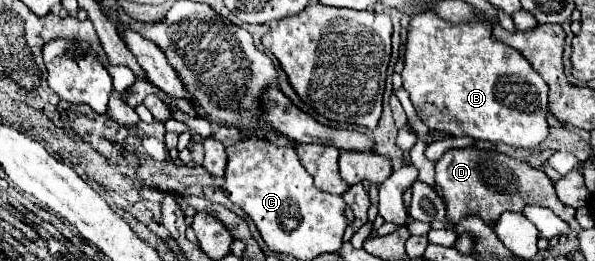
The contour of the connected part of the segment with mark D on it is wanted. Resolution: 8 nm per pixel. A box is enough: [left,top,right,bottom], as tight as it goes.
[436,147,574,227]

